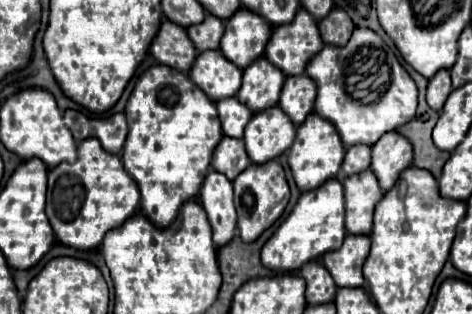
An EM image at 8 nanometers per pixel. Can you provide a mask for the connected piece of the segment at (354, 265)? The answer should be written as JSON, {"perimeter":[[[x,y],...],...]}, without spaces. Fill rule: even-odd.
{"perimeter":[[[347,234],[339,250],[323,254],[323,264],[331,272],[337,286],[363,286],[361,266],[369,254],[369,236]]]}

